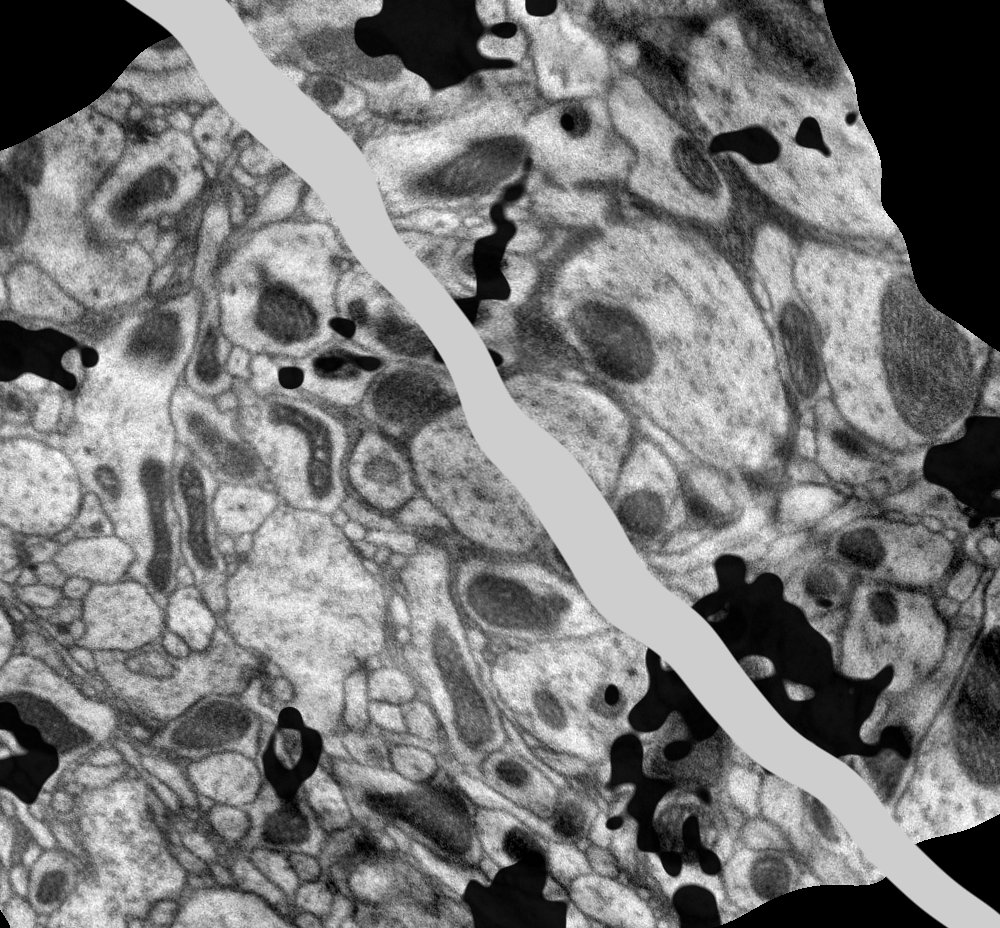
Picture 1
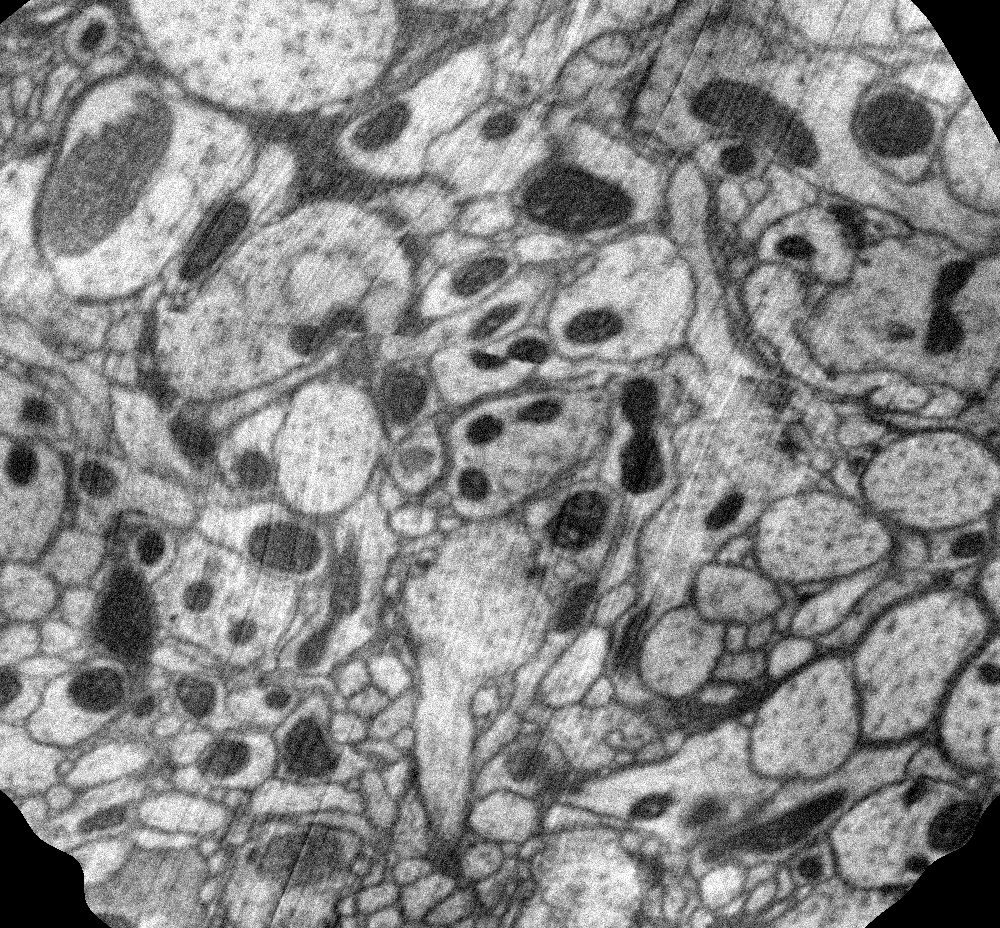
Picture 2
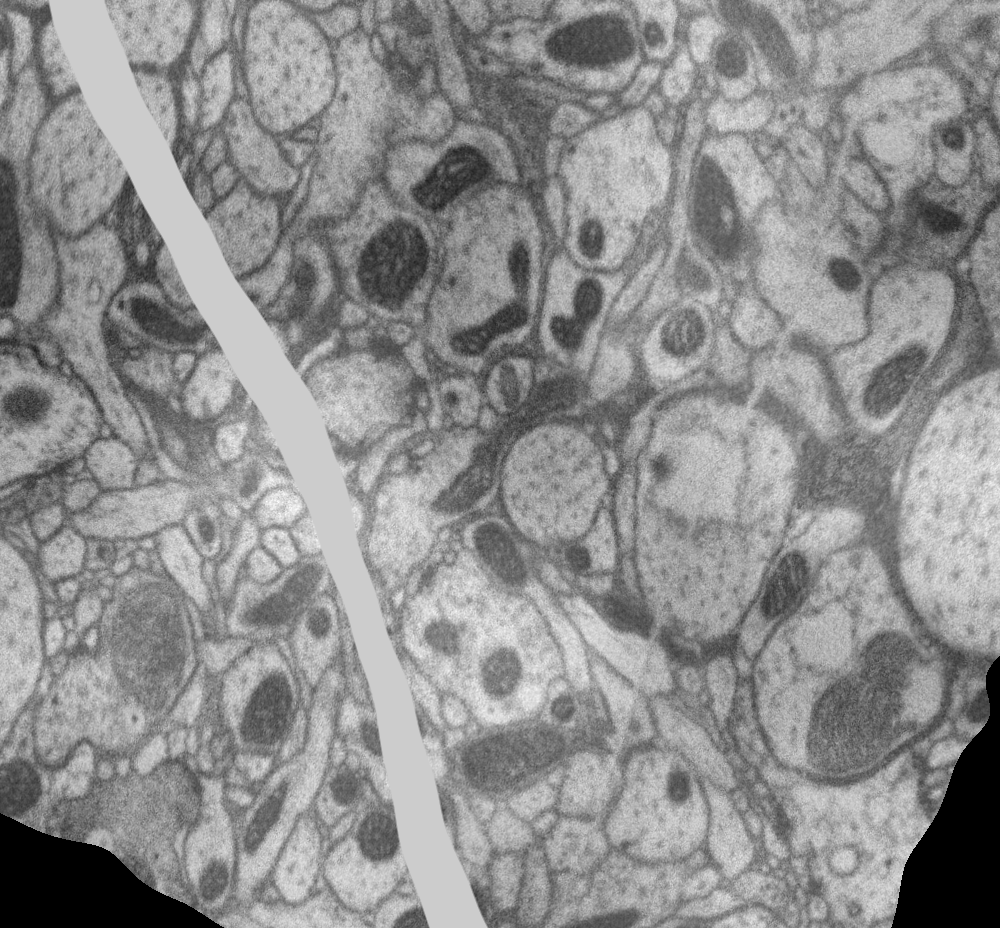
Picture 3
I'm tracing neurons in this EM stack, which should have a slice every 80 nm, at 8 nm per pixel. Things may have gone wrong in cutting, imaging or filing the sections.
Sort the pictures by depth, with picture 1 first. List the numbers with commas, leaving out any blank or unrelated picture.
1, 2, 3

